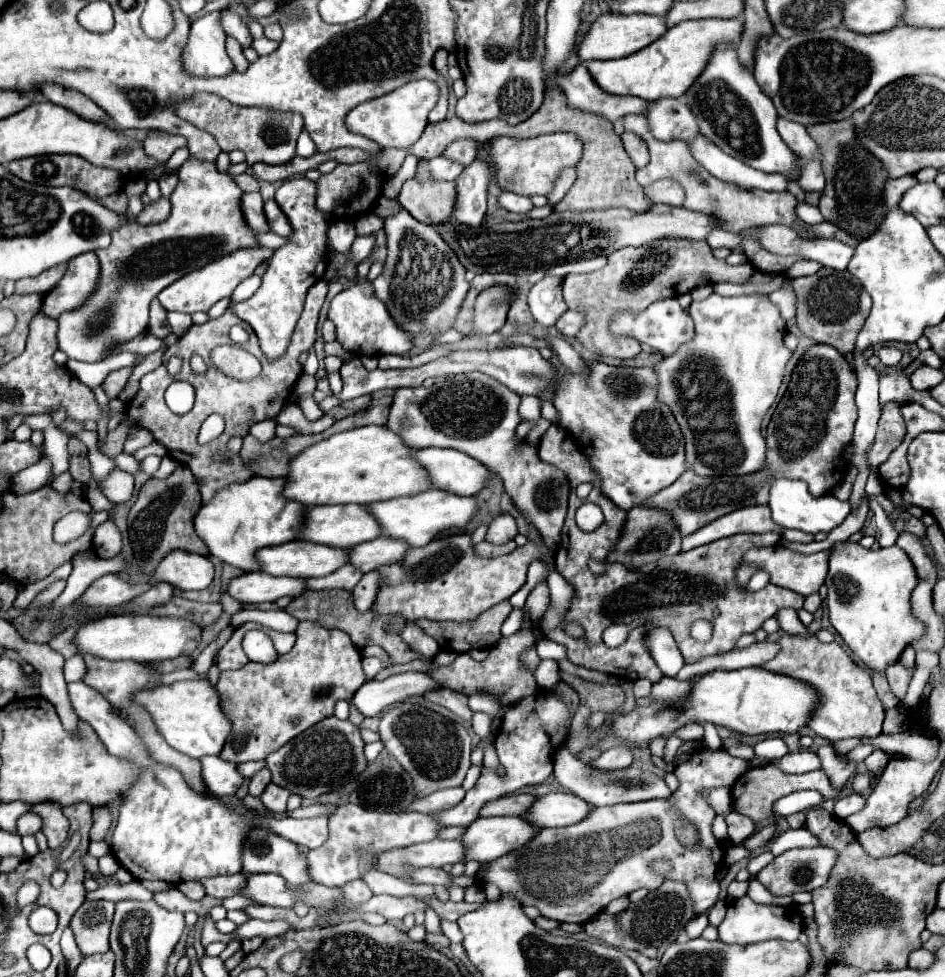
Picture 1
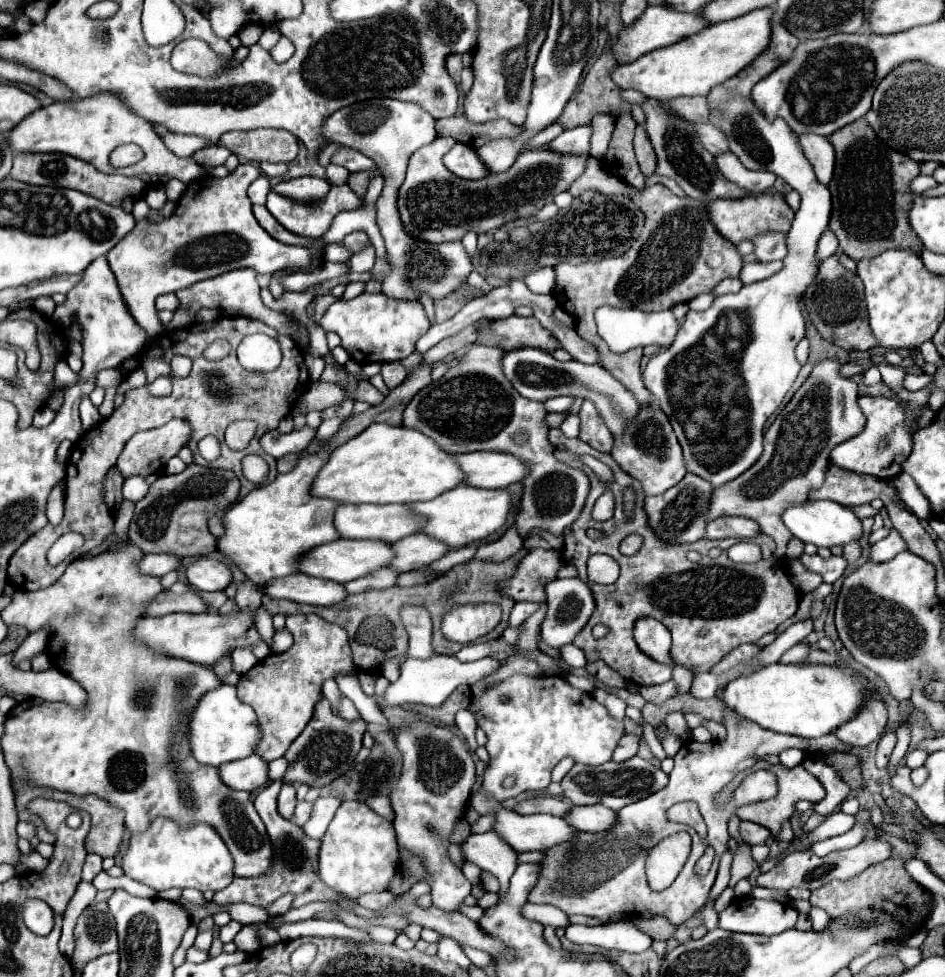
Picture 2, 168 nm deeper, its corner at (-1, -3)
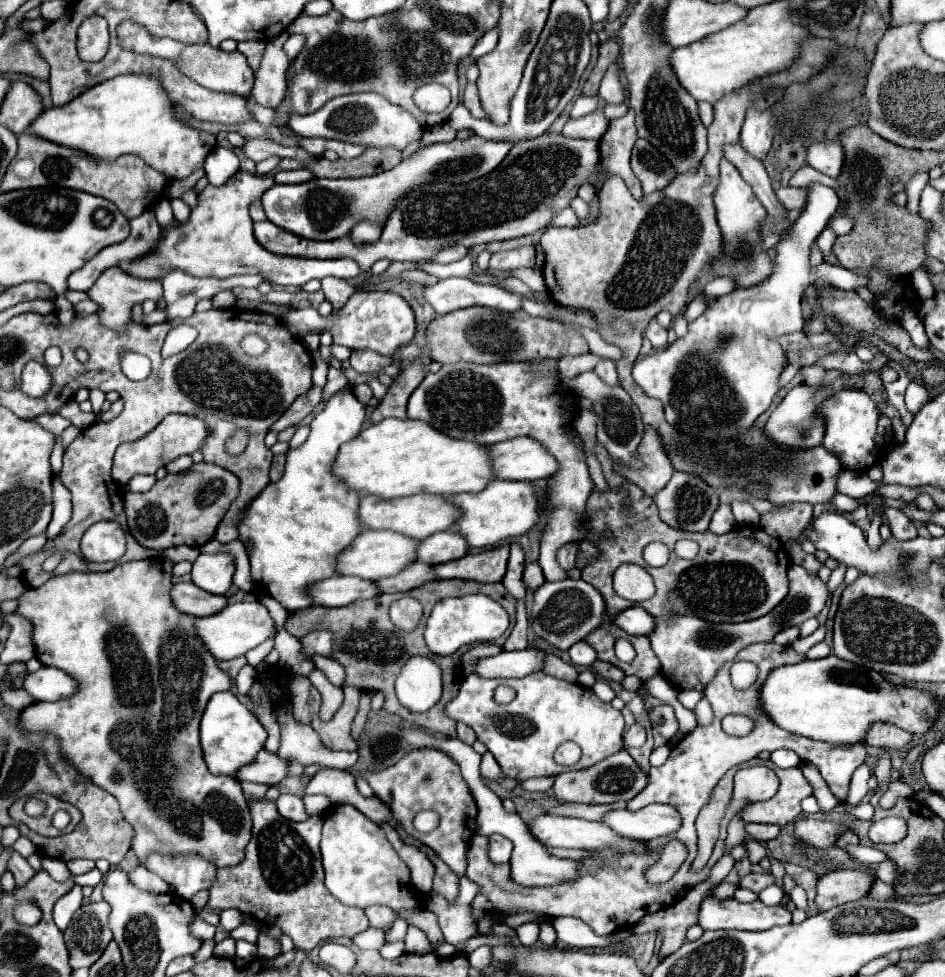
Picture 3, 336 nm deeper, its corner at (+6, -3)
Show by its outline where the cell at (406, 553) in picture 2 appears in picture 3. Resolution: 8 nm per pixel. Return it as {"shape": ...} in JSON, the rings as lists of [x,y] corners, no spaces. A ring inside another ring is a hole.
{"shape":[[[442,531],[442,533],[434,533],[426,537],[424,541],[420,541],[418,561],[430,563],[430,565],[448,563],[448,561],[464,557],[468,551],[470,551],[470,545],[462,533]]]}

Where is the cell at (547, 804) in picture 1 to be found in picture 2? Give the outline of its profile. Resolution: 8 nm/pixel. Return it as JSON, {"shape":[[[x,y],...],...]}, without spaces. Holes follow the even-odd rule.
{"shape":[[[571,805],[565,821],[579,831],[603,831],[611,829],[611,821],[615,819],[615,811],[603,805]]]}

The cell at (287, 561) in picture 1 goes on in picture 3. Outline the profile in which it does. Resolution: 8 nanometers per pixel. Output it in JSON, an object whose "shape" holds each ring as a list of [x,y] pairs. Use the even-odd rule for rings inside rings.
{"shape":[[[366,529],[364,533],[360,533],[360,537],[356,537],[356,541],[352,541],[352,545],[348,549],[344,549],[344,553],[338,559],[338,571],[340,571],[340,575],[358,575],[358,577],[364,577],[370,581],[378,581],[382,577],[392,577],[416,561],[418,543],[420,543],[418,539],[406,537],[402,533],[394,533],[394,531],[386,531],[386,529],[384,531]]]}

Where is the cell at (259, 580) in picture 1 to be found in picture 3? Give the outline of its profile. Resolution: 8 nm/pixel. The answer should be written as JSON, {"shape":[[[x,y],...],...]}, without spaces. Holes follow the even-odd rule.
{"shape":[[[336,575],[330,579],[324,579],[310,587],[310,595],[314,597],[314,603],[324,607],[344,607],[358,599],[370,599],[382,595],[380,587],[374,581],[366,581],[360,577],[348,577],[348,575]]]}

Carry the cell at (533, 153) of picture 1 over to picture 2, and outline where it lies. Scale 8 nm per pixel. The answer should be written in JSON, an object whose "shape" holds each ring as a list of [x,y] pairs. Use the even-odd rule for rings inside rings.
{"shape":[[[581,125],[575,129],[563,131],[557,139],[553,139],[547,145],[547,149],[559,155],[587,155],[589,137],[591,137],[591,125]]]}

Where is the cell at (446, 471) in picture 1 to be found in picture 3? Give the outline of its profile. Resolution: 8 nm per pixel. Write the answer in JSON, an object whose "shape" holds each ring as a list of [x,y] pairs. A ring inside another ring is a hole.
{"shape":[[[516,437],[490,447],[496,475],[500,479],[536,481],[552,477],[560,465],[546,447],[532,437]]]}

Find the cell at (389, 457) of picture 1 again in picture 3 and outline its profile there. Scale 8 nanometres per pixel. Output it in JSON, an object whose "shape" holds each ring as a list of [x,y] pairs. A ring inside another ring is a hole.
{"shape":[[[384,419],[346,443],[334,463],[334,473],[362,495],[378,495],[384,499],[420,493],[456,495],[464,491],[482,491],[496,479],[492,471],[490,447],[474,441],[462,441],[444,435],[430,423],[420,419]]]}

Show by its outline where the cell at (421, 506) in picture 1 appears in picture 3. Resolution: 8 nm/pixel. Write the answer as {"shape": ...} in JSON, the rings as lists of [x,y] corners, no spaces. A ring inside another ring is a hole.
{"shape":[[[496,479],[480,493],[458,493],[458,495],[452,495],[450,501],[462,509],[462,517],[456,521],[452,529],[464,533],[470,547],[474,549],[496,547],[508,539],[526,535],[540,519],[534,485],[528,481]]]}

